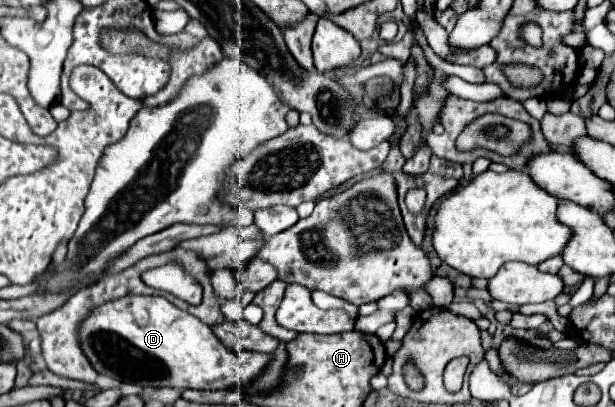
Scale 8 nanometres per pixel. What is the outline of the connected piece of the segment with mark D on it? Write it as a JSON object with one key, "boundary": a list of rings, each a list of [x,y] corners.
{"boundary":[[[127,296],[95,308],[81,326],[81,348],[89,356],[93,368],[99,374],[111,376],[119,382],[131,382],[139,386],[175,386],[195,390],[229,390],[253,382],[265,372],[273,354],[265,352],[237,352],[215,336],[213,328],[201,322],[197,316],[177,308],[163,296]]]}

